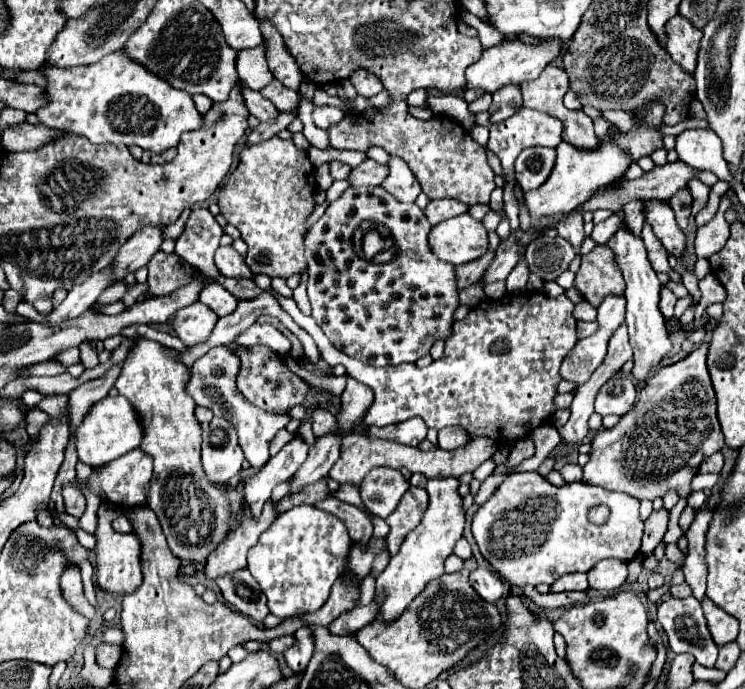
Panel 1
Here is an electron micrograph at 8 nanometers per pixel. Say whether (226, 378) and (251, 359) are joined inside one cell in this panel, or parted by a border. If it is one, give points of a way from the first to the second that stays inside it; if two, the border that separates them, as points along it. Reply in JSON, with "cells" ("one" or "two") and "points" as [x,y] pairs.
{"cells":"two","points":[[235,350],[241,362],[236,382],[242,396],[252,404],[258,405],[263,411],[278,413],[279,415],[287,413]]}

